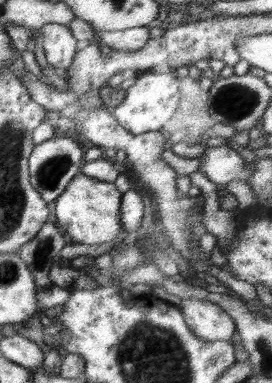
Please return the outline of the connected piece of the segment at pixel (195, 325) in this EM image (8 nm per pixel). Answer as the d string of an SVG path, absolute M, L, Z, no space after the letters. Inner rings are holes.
M181 298L180 309L194 335L206 342L232 341L236 323L211 301L198 298Z

